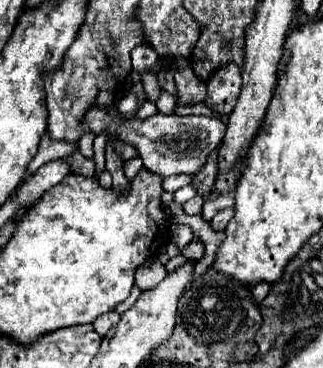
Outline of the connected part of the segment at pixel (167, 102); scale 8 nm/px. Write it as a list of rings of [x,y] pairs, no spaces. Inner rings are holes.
[[[160,92],[160,98],[158,98],[158,102],[156,102],[156,106],[158,106],[158,110],[160,112],[166,112],[166,114],[170,114],[172,110],[174,110],[174,106],[176,106],[176,100],[174,100],[174,96],[170,96],[168,92]]]

